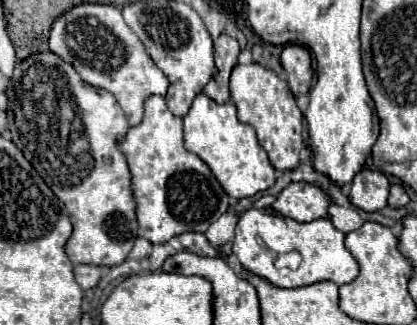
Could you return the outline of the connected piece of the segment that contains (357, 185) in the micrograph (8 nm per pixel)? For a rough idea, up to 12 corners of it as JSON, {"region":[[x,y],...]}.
{"region":[[360,170],[350,202],[366,212],[386,206],[390,182],[380,170]]}

